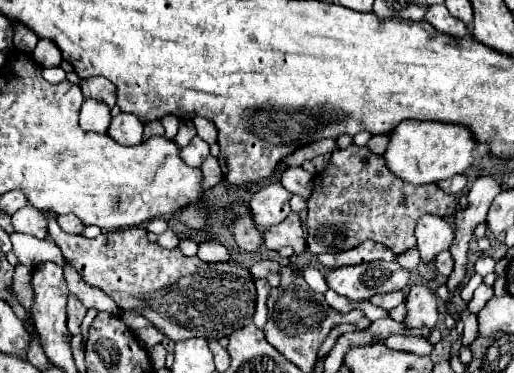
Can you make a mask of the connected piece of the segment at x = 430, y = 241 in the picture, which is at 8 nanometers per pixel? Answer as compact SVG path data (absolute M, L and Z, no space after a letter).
M425 214L417 220L415 226L415 238L417 238L417 250L421 254L421 260L425 264L433 262L433 256L437 256L443 250L449 250L449 244L453 240L453 228L447 220L439 216Z

